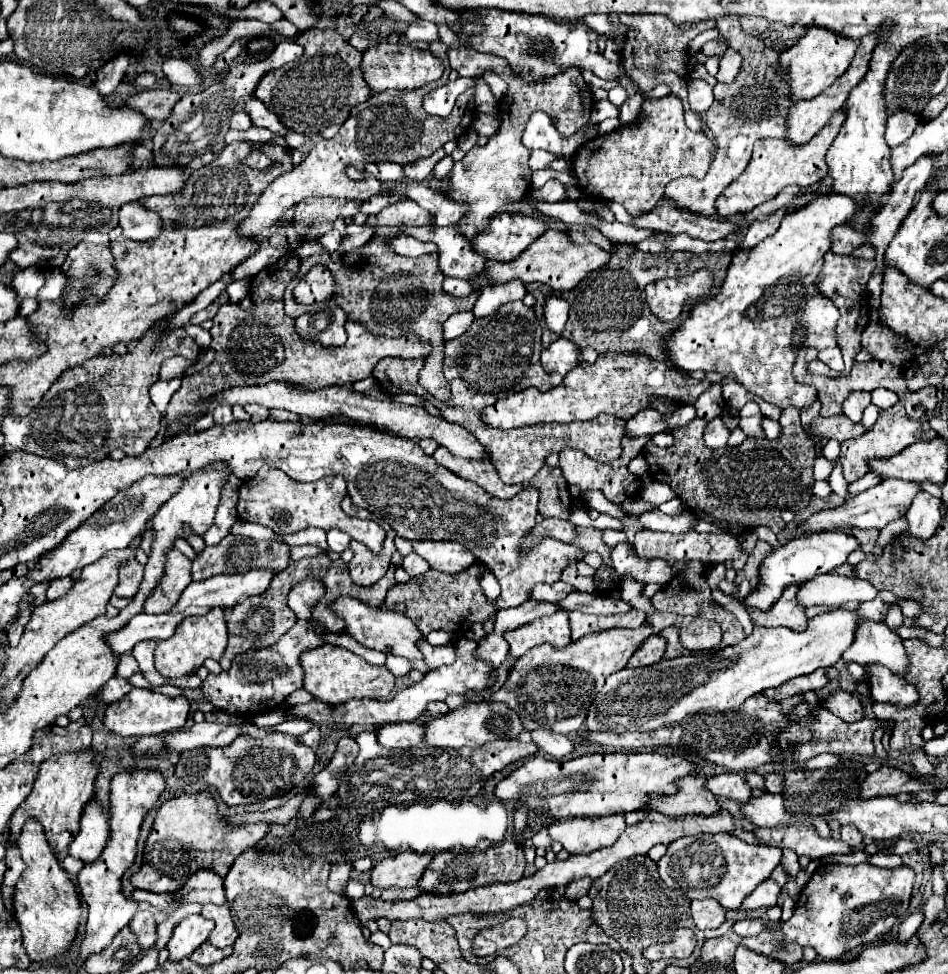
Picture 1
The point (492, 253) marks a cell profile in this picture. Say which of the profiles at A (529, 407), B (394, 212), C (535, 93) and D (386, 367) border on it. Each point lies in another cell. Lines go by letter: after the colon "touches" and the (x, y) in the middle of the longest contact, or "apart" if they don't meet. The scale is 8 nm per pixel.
A: apart
B: apart
C: touches (487, 225)
D: apart

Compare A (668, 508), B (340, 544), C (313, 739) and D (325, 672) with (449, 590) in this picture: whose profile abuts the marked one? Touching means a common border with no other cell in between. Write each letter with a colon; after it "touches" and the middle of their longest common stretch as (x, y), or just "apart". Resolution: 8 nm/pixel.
A: apart
B: apart
C: apart
D: apart

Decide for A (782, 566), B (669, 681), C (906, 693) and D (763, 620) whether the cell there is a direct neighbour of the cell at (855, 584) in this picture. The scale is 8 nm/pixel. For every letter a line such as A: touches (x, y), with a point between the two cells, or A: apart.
A: touches (814, 576)
B: touches (867, 599)
C: apart
D: touches (796, 599)

